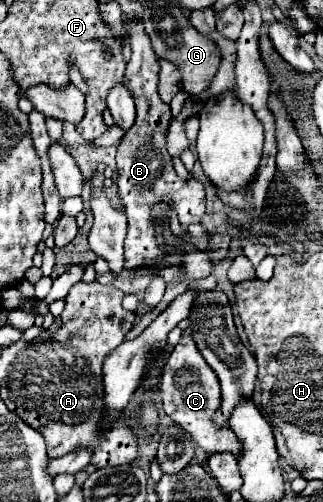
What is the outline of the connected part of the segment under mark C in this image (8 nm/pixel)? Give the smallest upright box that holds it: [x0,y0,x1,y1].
[161,336,241,458]

